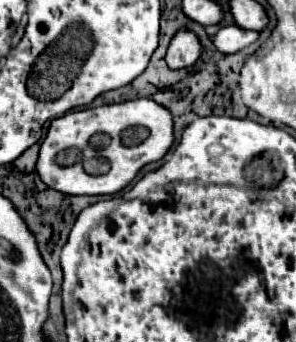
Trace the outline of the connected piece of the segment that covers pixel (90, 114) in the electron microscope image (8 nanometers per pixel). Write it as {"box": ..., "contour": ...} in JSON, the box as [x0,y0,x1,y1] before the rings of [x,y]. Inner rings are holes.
{"box":[36,99,174,195],"contour":[[[134,99],[134,101],[112,103],[94,109],[80,109],[64,117],[58,117],[50,123],[46,139],[40,145],[36,171],[50,189],[56,189],[64,195],[114,195],[122,191],[144,165],[162,159],[170,149],[172,141],[174,141],[174,133],[172,133],[170,111],[150,99]],[[96,133],[106,133],[110,137],[110,143],[106,147],[92,147],[90,139]],[[70,147],[82,151],[84,157],[82,165],[58,167],[54,161],[56,153]],[[94,157],[106,161],[90,161]],[[104,163],[108,163],[108,169],[100,175],[94,175],[94,171],[98,173],[98,167],[102,167]]]}

